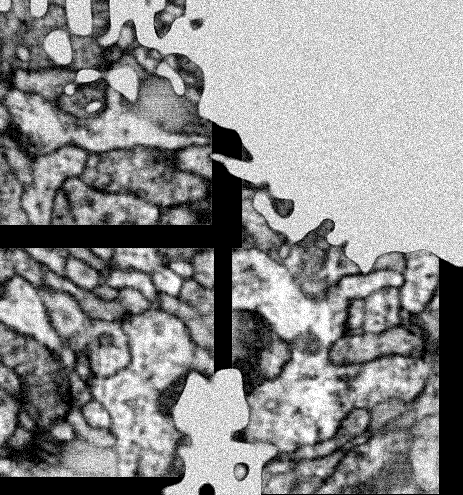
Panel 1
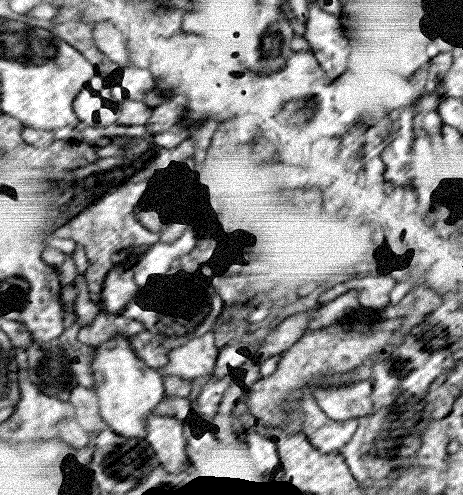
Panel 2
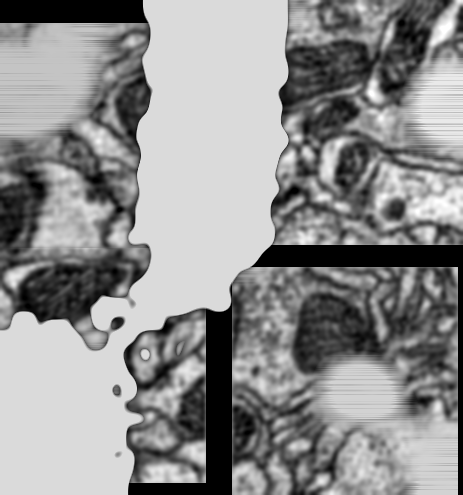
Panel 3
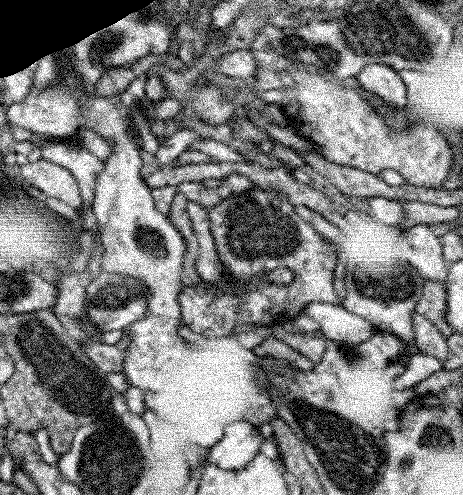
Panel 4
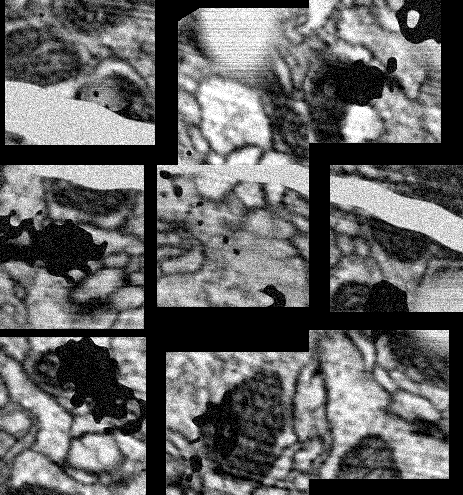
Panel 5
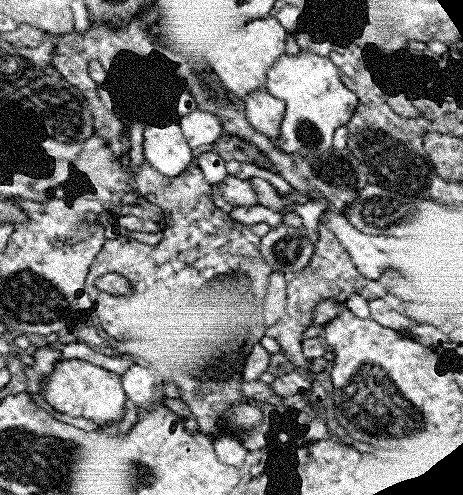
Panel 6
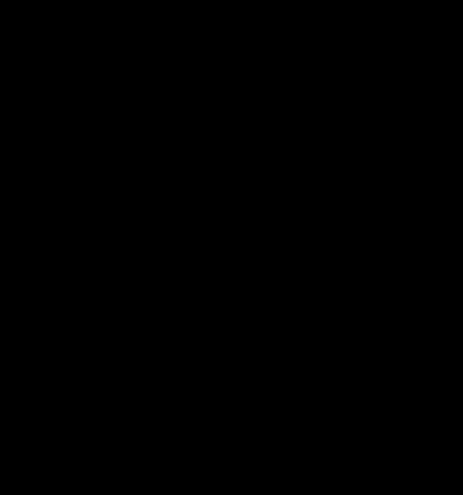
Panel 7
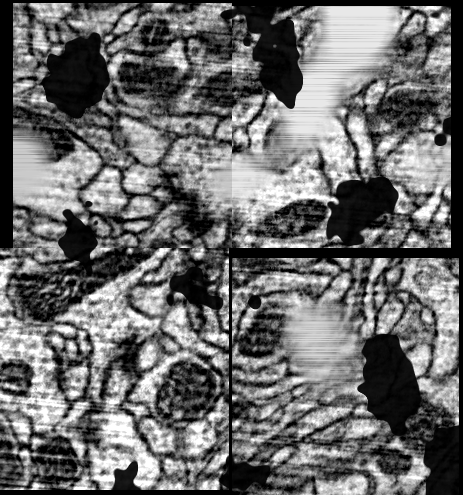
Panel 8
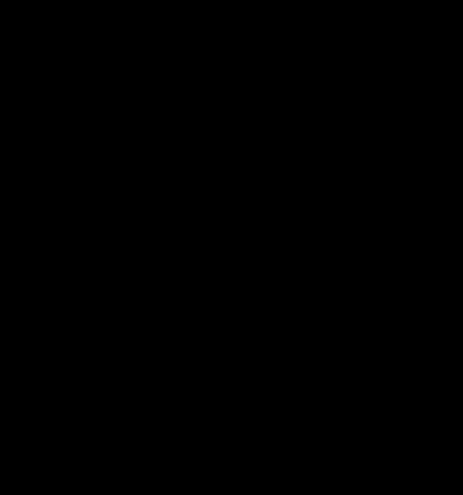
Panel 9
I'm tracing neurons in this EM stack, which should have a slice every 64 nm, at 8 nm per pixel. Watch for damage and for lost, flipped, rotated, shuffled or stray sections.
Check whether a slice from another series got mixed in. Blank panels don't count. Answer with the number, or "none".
1

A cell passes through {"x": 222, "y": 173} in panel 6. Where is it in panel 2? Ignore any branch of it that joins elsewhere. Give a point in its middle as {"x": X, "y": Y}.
{"x": 133, "y": 114}

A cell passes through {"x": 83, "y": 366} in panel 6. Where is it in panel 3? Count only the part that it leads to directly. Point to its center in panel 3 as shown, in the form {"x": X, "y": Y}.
{"x": 303, "y": 475}

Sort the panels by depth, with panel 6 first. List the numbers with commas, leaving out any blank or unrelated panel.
6, 5, 3, 4, 2, 8

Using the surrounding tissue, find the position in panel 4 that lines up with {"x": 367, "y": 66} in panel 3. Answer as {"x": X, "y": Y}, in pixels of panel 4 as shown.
{"x": 26, "y": 317}

